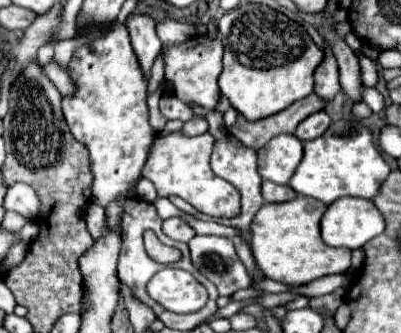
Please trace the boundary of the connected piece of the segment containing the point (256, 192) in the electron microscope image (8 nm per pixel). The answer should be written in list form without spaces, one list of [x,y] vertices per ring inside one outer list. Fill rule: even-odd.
[[[227,135],[227,137],[219,139],[219,141],[215,141],[213,153],[211,153],[211,163],[215,163],[215,165],[213,165],[213,171],[215,171],[219,177],[225,177],[225,181],[229,181],[231,185],[235,185],[237,191],[241,193],[241,213],[239,213],[237,217],[227,219],[227,217],[203,215],[203,213],[195,211],[193,205],[189,205],[187,201],[183,201],[183,199],[179,199],[179,197],[169,197],[169,201],[171,201],[173,205],[177,205],[179,209],[183,209],[183,211],[187,211],[187,213],[191,213],[191,215],[195,215],[195,217],[199,217],[199,219],[203,219],[203,221],[215,221],[215,223],[221,223],[221,225],[229,225],[229,227],[237,227],[237,229],[245,229],[245,231],[247,231],[251,219],[255,217],[255,213],[257,213],[259,207],[263,205],[263,197],[261,197],[261,177],[259,177],[259,173],[257,173],[257,153],[255,153],[253,149],[245,147],[245,145],[243,145],[241,141],[237,141],[233,135]]]

